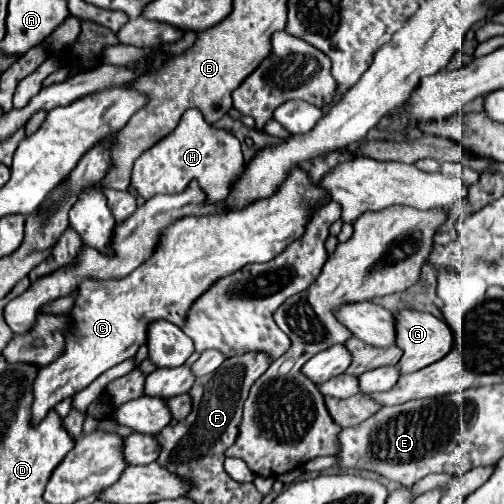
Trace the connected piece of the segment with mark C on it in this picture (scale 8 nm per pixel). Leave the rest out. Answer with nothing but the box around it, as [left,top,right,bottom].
[32,169,328,425]

